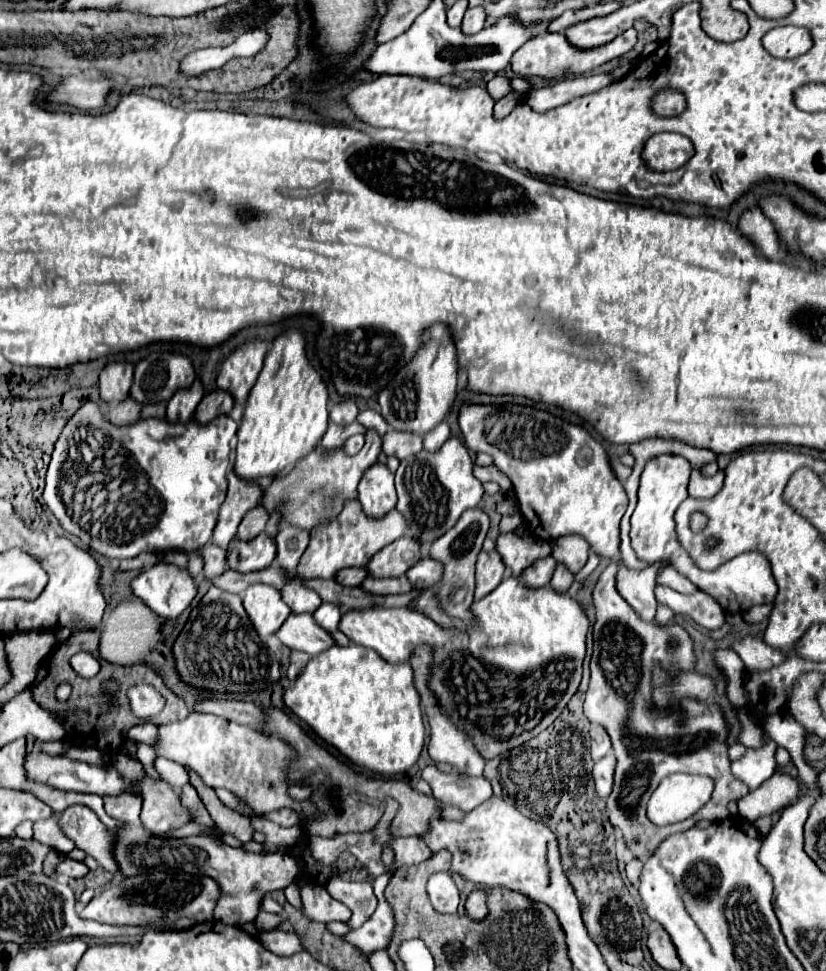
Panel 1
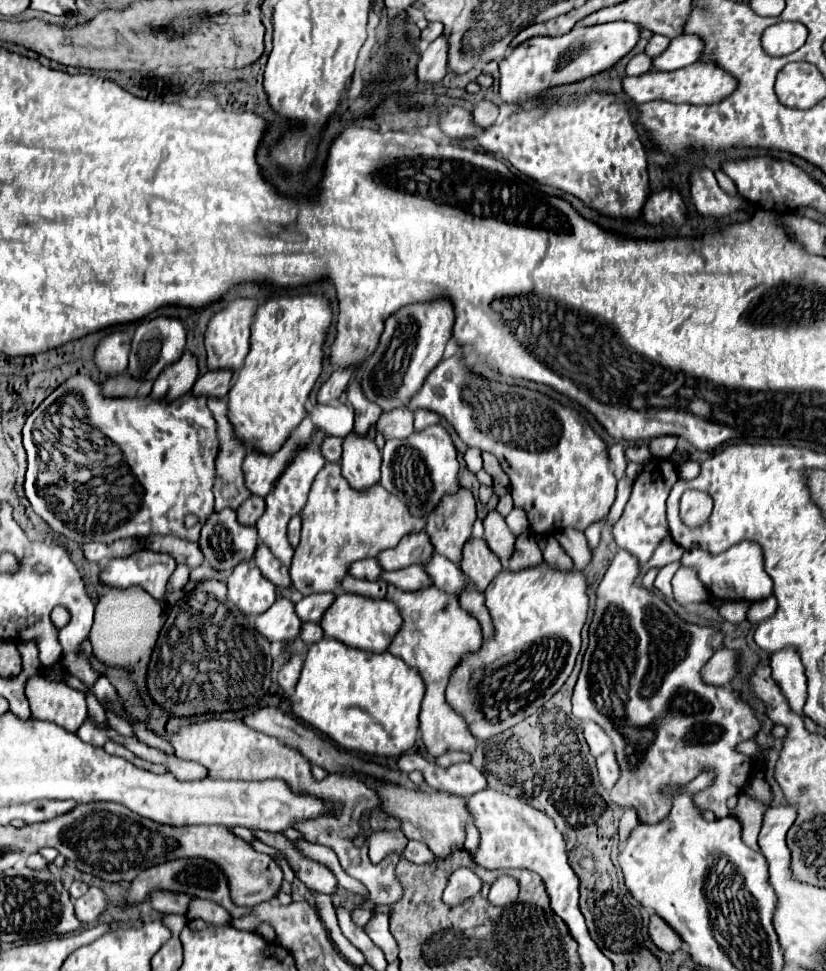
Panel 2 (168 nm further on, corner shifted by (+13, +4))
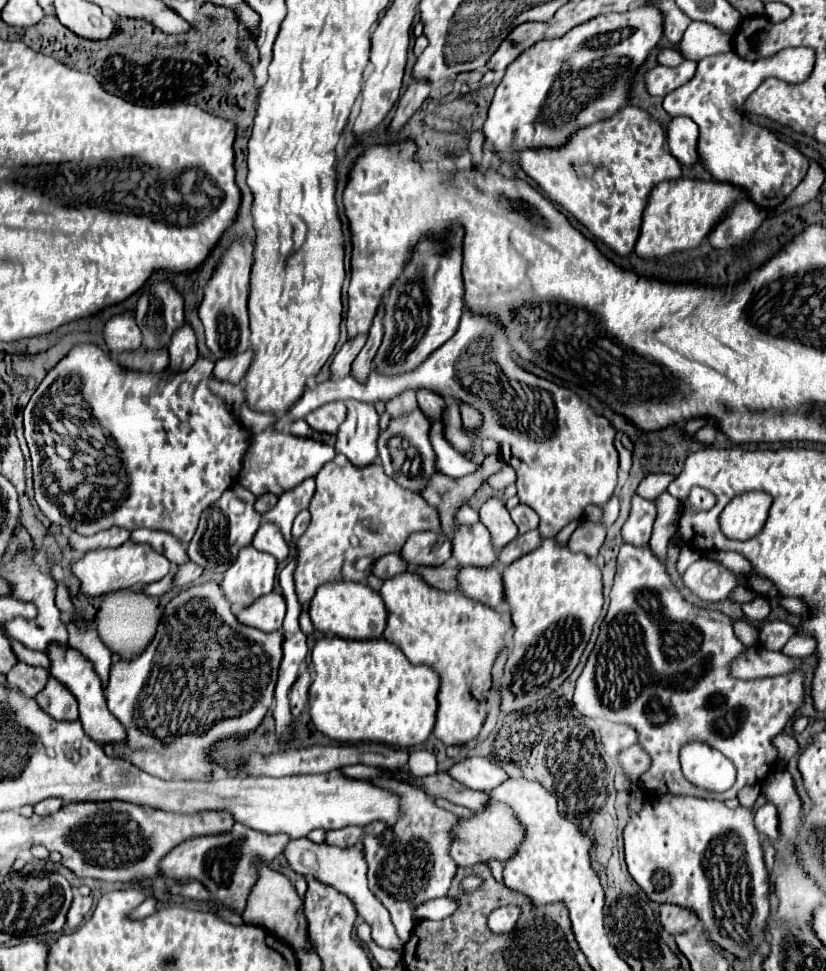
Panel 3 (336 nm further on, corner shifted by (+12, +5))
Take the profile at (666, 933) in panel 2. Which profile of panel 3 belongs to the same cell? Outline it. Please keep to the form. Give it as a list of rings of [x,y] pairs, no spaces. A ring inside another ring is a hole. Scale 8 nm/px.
[[[664,903],[664,905],[660,905],[660,923],[666,933],[678,935],[678,933],[686,933],[686,931],[694,929],[698,919],[692,911]]]

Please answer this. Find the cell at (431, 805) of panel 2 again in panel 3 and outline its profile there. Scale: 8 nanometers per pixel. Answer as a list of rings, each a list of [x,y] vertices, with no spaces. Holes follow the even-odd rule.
[[[498,801],[488,803],[480,811],[472,811],[470,817],[458,817],[454,831],[452,831],[452,845],[450,845],[450,857],[456,865],[474,865],[478,861],[488,861],[492,857],[506,861],[508,855],[514,855],[518,843],[522,841],[522,827],[518,827],[518,821],[514,819],[512,811]]]

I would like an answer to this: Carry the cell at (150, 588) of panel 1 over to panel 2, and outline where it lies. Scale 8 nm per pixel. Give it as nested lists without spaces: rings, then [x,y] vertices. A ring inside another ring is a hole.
[[[137,550],[125,558],[113,558],[101,572],[99,580],[111,588],[141,586],[151,596],[161,600],[167,594],[169,576],[175,570],[175,560],[161,552]]]

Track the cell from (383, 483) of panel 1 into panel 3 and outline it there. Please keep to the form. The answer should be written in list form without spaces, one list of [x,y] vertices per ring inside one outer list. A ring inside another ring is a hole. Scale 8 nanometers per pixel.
[[[350,401],[348,417],[336,433],[336,453],[348,457],[354,467],[368,467],[378,461],[378,413],[374,405]]]

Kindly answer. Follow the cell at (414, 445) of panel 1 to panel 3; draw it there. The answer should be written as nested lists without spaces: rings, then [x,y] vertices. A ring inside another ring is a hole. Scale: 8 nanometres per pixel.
[[[406,391],[402,395],[398,395],[398,399],[392,399],[390,403],[386,403],[386,411],[390,413],[390,417],[402,417],[410,411],[414,411],[416,405],[416,393],[414,391]]]

